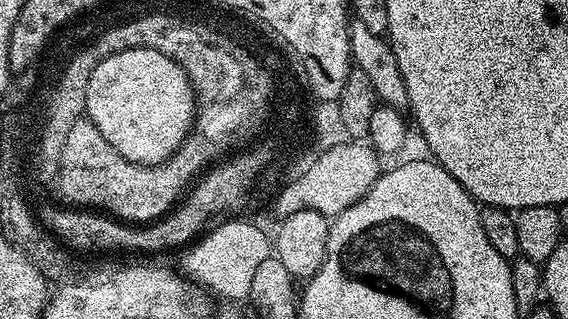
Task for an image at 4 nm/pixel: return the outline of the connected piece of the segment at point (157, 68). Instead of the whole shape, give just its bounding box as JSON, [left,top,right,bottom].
[84,51,196,166]

